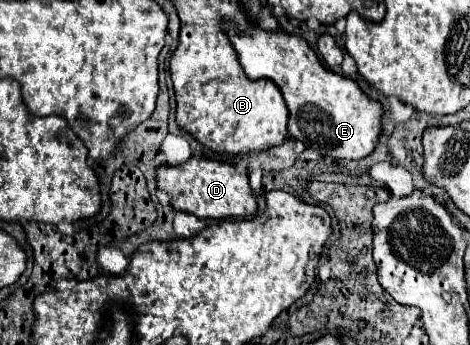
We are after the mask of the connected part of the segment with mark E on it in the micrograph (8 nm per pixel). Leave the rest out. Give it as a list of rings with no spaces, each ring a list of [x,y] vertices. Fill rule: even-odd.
[[[255,24],[249,32],[233,32],[231,42],[235,42],[247,78],[269,78],[279,86],[289,108],[291,138],[335,160],[361,160],[375,150],[383,132],[379,102],[365,96],[351,78],[327,70],[301,36],[265,32]]]

